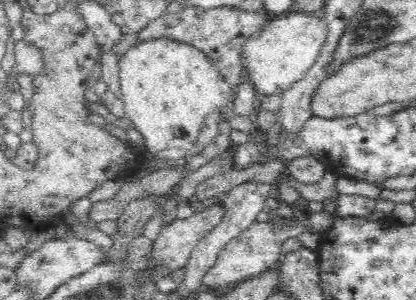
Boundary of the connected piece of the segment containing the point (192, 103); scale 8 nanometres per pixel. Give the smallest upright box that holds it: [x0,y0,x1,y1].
[119,39,235,154]

